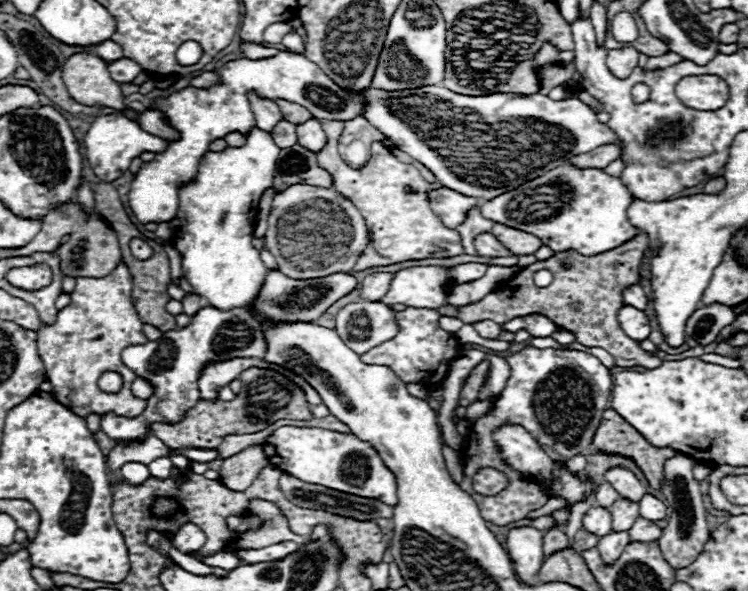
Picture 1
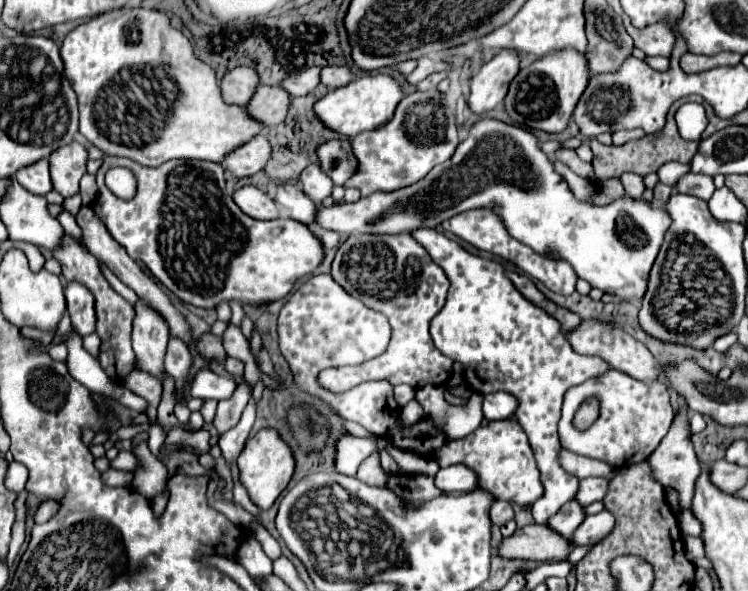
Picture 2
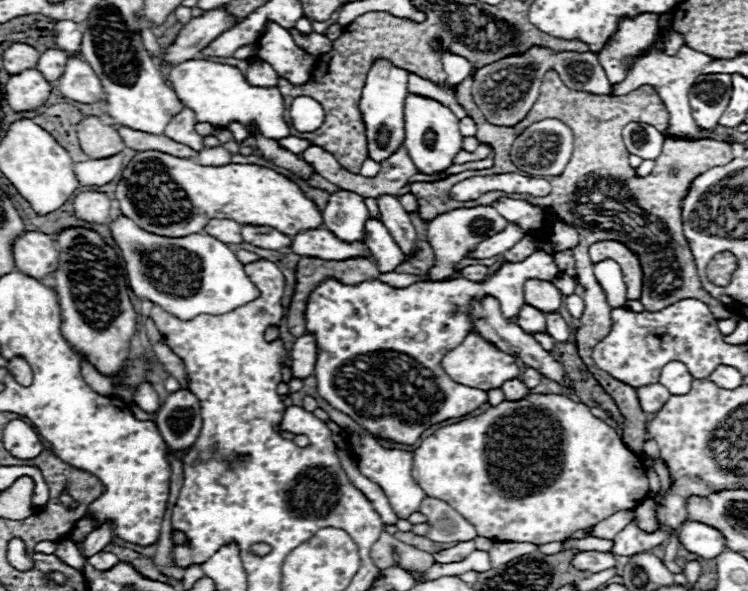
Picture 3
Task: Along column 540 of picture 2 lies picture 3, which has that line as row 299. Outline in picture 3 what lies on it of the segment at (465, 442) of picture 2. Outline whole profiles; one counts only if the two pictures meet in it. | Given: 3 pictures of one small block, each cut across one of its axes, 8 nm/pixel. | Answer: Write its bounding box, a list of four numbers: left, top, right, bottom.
[472,296,570,386]

